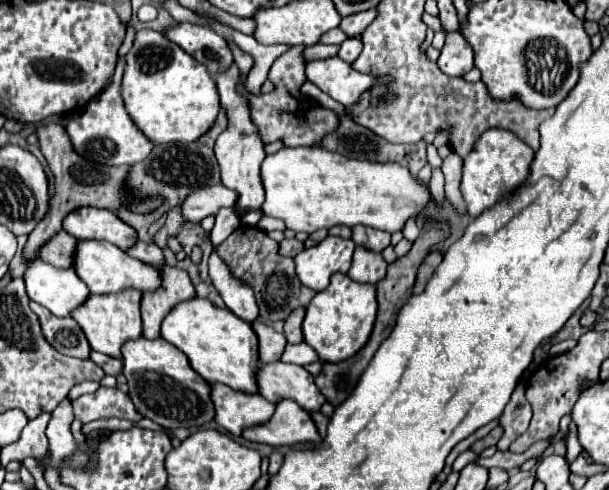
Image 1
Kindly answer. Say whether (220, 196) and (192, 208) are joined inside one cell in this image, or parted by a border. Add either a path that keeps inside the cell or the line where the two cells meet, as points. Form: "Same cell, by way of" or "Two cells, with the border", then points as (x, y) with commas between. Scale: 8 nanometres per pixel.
Same cell, by way of (203, 200)

